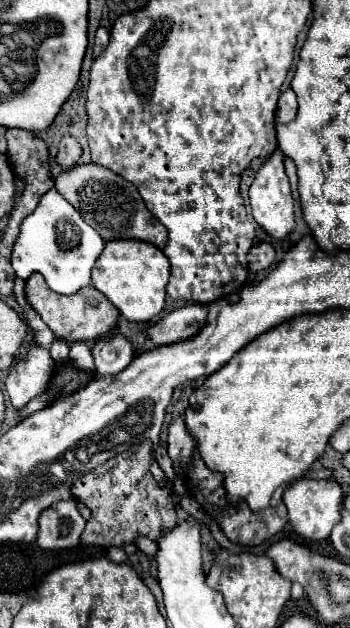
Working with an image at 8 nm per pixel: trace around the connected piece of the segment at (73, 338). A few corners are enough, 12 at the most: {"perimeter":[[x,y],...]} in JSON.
{"perimeter":[[26,281],[28,303],[68,343],[92,341],[118,321],[94,287],[76,295]]}

